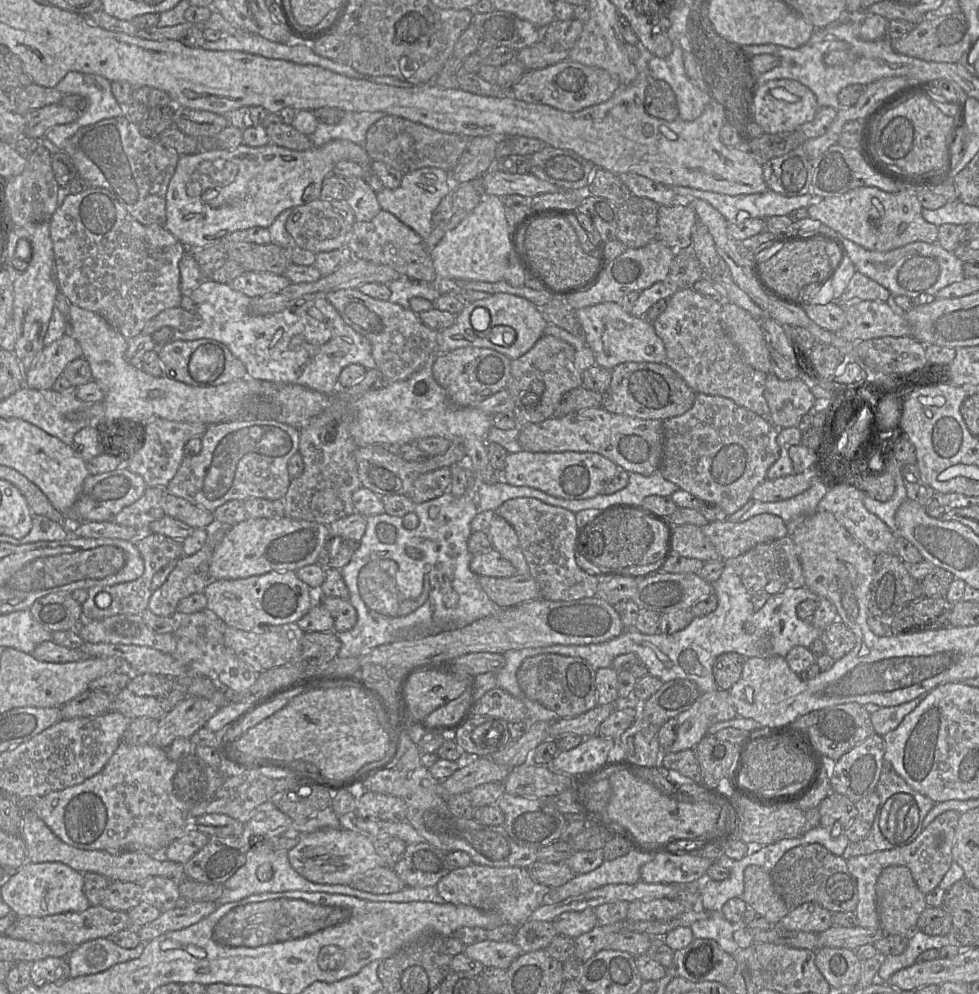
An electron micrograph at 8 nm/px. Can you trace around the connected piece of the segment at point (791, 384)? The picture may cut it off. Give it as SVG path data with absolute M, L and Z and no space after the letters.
M767 373L764 398L770 410L770 421L779 429L796 427L801 417L807 414L816 402L810 388L800 378L780 380L772 373Z

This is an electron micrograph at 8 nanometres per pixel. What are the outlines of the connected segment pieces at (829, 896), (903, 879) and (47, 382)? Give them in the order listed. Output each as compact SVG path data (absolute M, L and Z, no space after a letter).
M819 843L804 844L788 850L771 871L778 895L789 909L813 902L835 912L855 912L858 904L856 880L847 867L847 860L832 854Z
M901 865L886 867L876 884L876 905L880 928L886 935L910 937L917 930L919 916L926 909L926 895L922 893L909 868Z
M66 333L50 345L44 346L32 366L25 371L25 386L31 389L51 389L71 361L83 357L78 341Z

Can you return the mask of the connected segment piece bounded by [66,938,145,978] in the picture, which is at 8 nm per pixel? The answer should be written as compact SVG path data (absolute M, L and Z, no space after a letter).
M96 938L74 948L66 959L70 978L103 972L115 964L138 958L145 948L140 942L135 948L125 949L110 938Z

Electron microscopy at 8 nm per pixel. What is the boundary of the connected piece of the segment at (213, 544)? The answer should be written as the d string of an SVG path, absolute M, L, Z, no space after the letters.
M215 523L206 528L207 538L202 548L190 556L182 556L174 569L169 574L162 586L155 590L147 604L147 610L161 617L172 616L176 613L177 604L183 598L192 594L203 593L203 590L211 581L209 568L212 555L227 532L228 527Z

